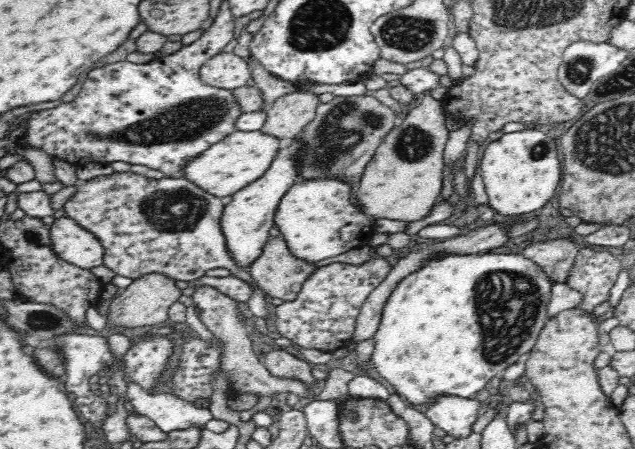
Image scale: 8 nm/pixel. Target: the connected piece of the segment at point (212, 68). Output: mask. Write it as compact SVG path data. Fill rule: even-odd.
M217 52L210 54L206 64L202 65L200 78L205 85L232 90L246 86L252 76L245 59L233 52Z

